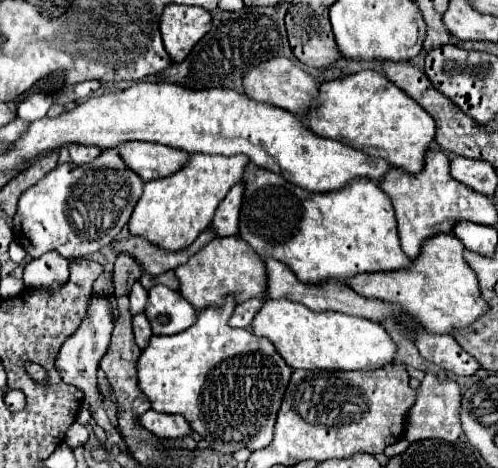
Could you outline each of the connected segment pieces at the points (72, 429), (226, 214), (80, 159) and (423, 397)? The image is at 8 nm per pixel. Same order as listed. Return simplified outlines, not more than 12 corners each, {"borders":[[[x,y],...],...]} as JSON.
{"borders":[[[78,422],[67,430],[65,444],[71,449],[88,441],[89,431]],[[243,184],[229,190],[211,228],[217,236],[239,232]],[[69,144],[73,164],[89,164],[101,154],[97,146]],[[427,374],[403,438],[461,436],[461,388]]]}

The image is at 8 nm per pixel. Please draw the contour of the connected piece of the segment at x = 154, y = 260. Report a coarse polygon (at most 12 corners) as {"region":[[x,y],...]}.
{"region":[[205,230],[179,254],[155,248],[151,242],[133,236],[113,242],[119,254],[129,254],[147,274],[185,264],[215,234]]}

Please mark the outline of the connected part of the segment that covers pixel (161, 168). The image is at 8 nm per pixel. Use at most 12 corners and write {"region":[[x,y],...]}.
{"region":[[125,142],[125,164],[145,182],[175,174],[189,152],[151,142]]}

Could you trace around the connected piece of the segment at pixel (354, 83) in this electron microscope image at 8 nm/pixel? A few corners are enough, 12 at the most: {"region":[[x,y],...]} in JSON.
{"region":[[383,74],[319,84],[305,128],[417,174],[435,120]]}

